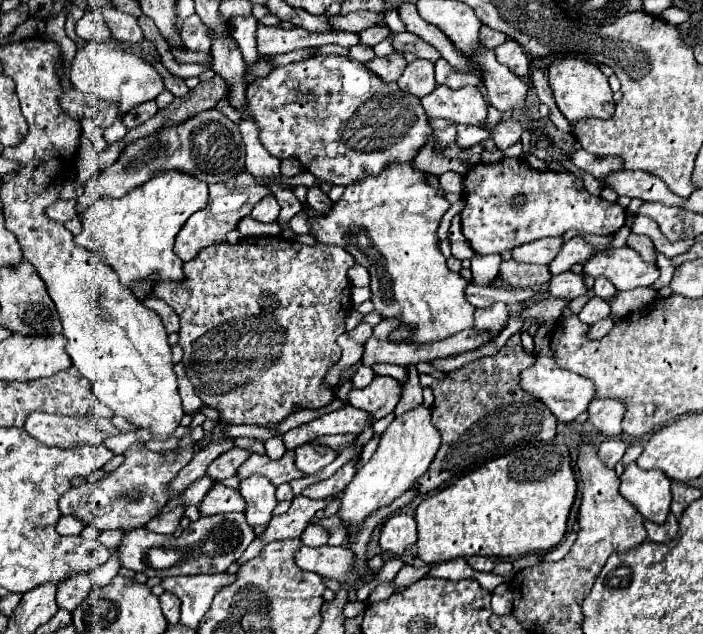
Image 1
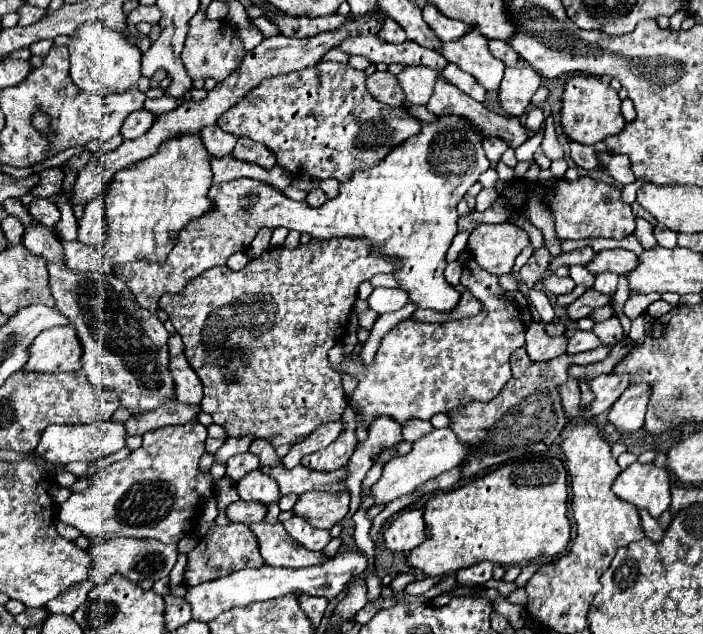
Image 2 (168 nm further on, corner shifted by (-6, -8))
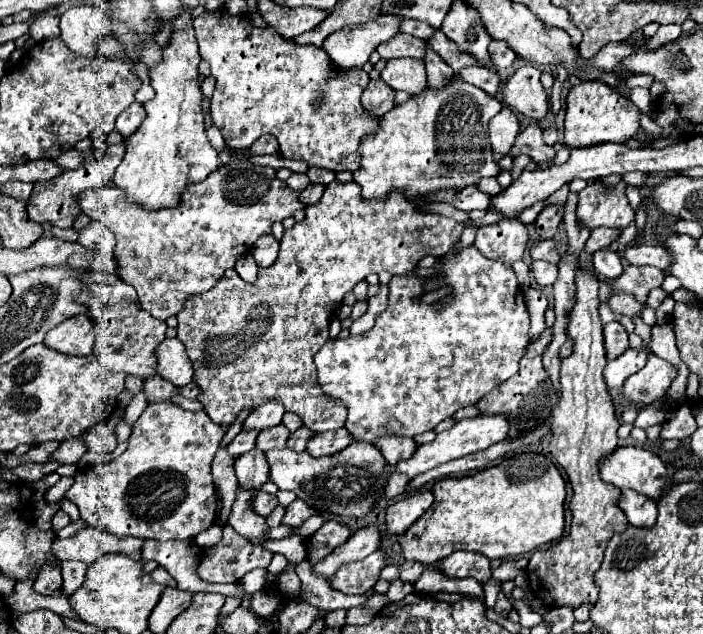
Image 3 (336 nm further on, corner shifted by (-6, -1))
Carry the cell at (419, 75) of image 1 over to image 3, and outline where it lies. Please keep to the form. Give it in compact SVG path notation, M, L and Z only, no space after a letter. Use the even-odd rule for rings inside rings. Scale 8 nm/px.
M395 59L387 61L381 71L381 79L395 91L405 91L409 95L419 95L427 89L427 69L425 61L419 59Z

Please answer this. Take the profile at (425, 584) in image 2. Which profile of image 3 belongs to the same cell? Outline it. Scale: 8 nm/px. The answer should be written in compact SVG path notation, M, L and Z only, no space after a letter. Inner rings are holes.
M397 579L397 581L391 583L391 587L387 591L387 597L389 597L389 601L397 601L397 599L403 599L405 595L409 595L413 591L415 591L413 583L405 583L405 581L399 581Z

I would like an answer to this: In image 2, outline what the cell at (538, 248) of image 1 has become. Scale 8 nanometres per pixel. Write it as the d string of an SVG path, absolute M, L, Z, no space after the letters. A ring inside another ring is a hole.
M585 246L585 248L575 250L575 252L565 252L565 254L561 254L559 258L551 258L549 270L553 272L553 270L559 268L559 266L571 266L571 264L581 264L581 266L585 266L587 262L591 262L593 256L595 256L595 250L593 250L591 246Z

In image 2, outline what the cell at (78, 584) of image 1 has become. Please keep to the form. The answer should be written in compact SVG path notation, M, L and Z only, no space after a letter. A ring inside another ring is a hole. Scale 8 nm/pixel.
M83 580L83 584L73 584L71 588L67 588L67 592L63 592L63 596L55 596L55 600L47 604L47 610L51 614L73 614L85 602L93 586L95 584L91 580Z

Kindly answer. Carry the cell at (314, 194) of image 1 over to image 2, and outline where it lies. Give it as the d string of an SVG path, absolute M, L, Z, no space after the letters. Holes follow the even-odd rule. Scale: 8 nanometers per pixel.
M313 188L309 194L307 194L307 204L311 206L311 208L319 208L319 206L323 206L325 204L325 200L327 200L327 196L325 196L325 192L321 190L321 188Z

